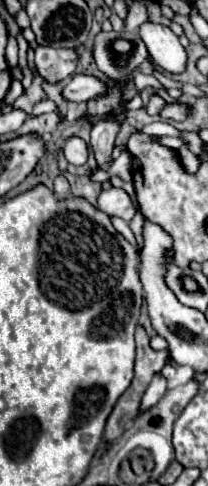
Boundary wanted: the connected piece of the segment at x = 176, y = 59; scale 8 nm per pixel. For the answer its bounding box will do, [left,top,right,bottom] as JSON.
[139,21,187,73]

